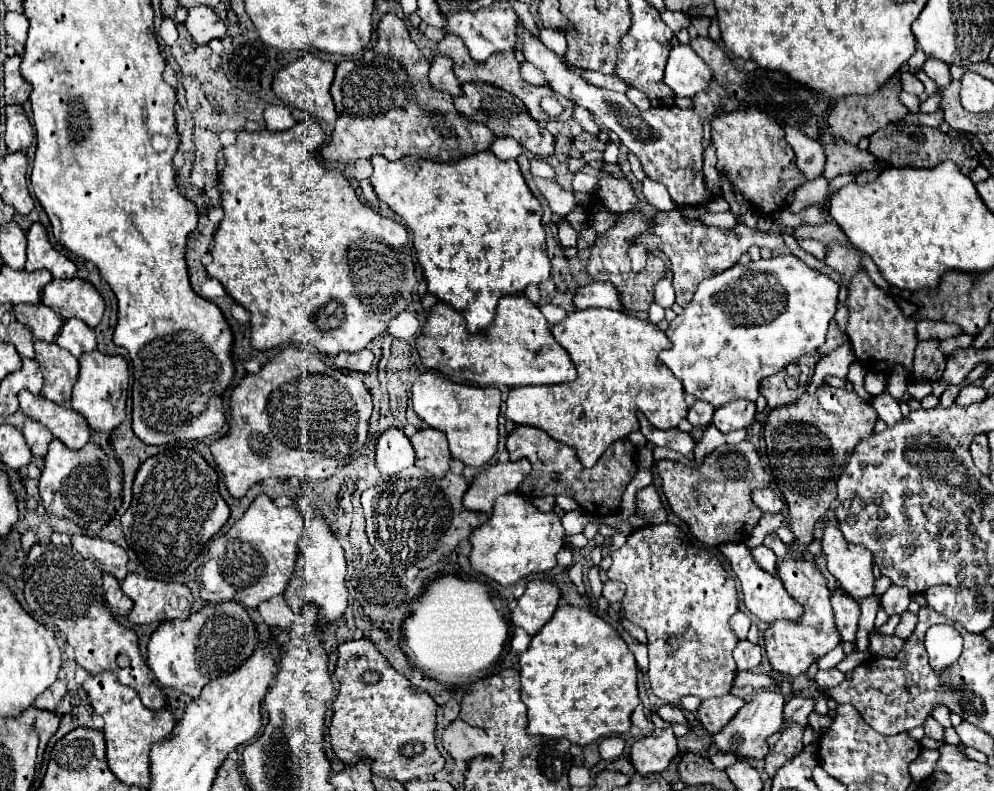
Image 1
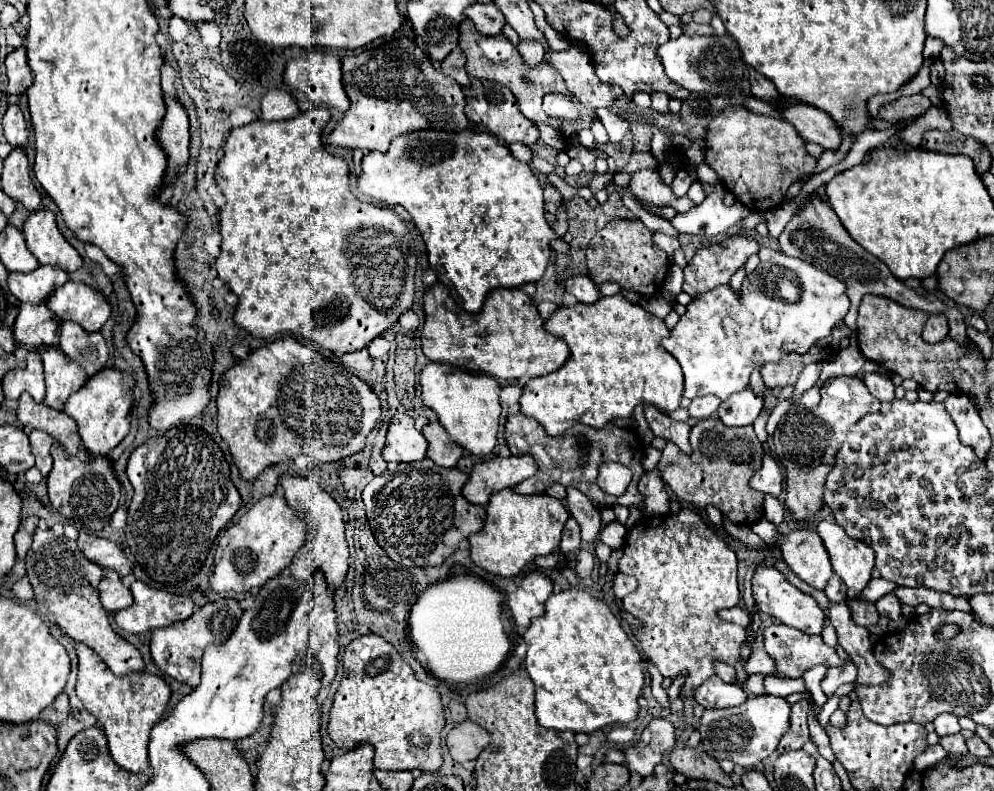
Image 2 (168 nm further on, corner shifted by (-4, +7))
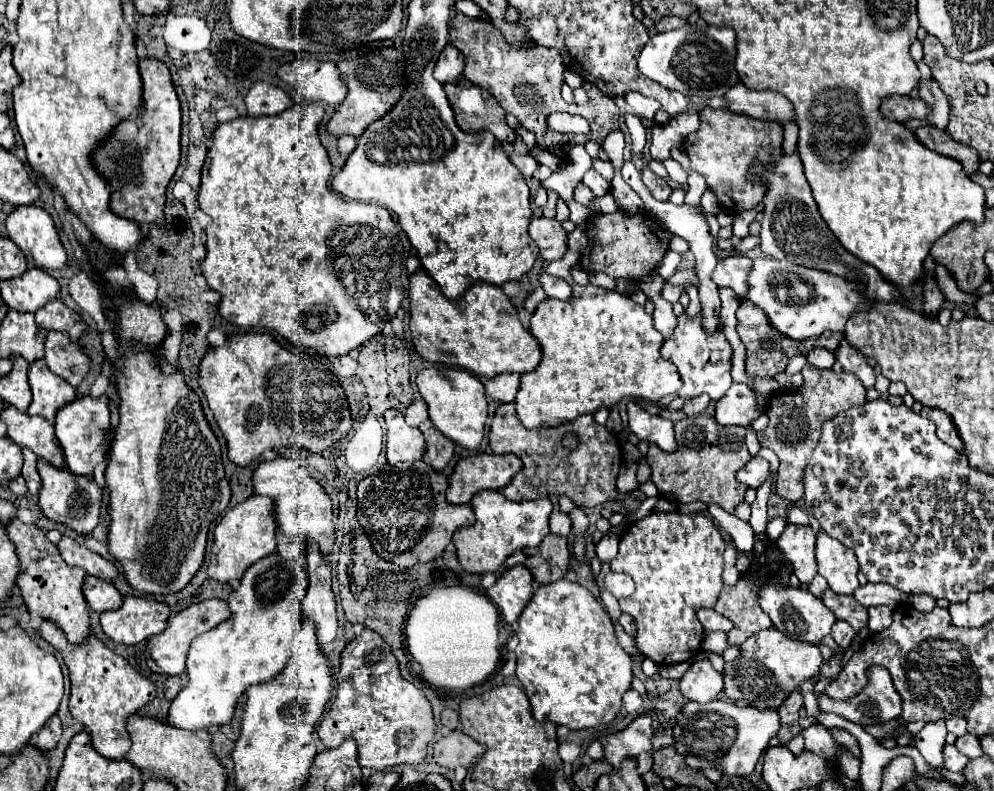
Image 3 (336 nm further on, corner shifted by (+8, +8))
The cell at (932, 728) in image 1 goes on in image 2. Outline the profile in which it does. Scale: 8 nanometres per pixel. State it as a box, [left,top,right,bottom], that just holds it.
[939,734,967,754]

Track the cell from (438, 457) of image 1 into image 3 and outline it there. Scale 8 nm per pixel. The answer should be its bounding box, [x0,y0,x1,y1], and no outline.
[419,419,455,471]

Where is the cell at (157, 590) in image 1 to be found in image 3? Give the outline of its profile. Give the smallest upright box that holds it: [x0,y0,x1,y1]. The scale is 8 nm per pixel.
[101,597,169,645]

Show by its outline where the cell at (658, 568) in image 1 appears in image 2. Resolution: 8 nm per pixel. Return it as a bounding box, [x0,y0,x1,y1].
[619,508,745,690]

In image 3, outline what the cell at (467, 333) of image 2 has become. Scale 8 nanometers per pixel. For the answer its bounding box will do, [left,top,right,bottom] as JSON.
[409,269,541,377]

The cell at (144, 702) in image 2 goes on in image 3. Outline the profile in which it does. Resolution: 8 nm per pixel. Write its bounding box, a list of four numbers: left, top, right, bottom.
[39,621,157,761]

